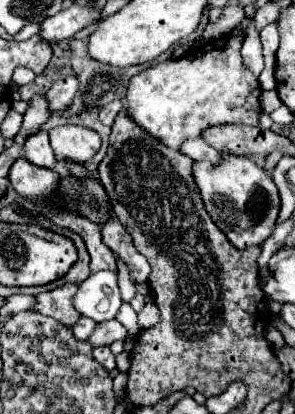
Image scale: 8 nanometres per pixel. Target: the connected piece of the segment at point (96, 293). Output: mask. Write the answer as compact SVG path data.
M96 272L88 276L74 296L74 308L80 316L94 320L96 324L116 318L122 298L118 290L118 274L116 272Z

